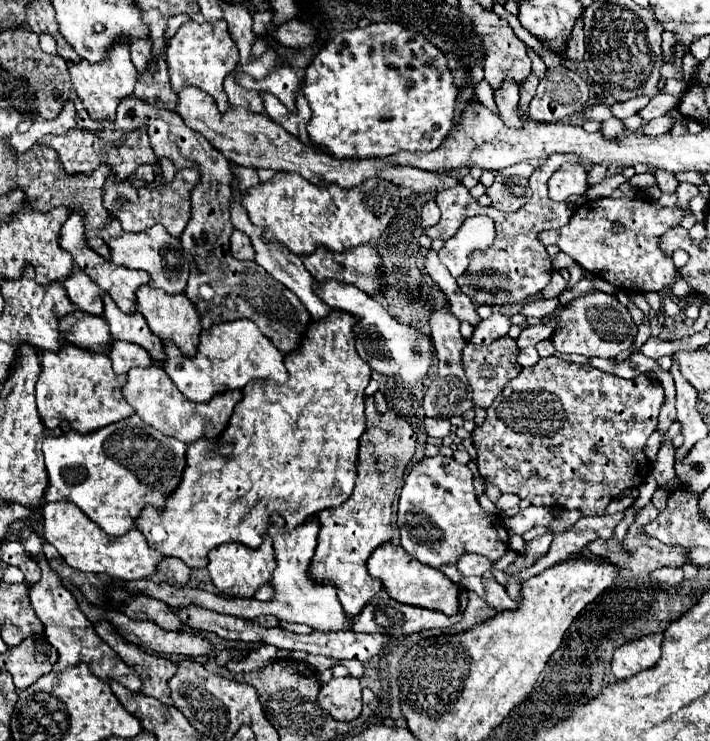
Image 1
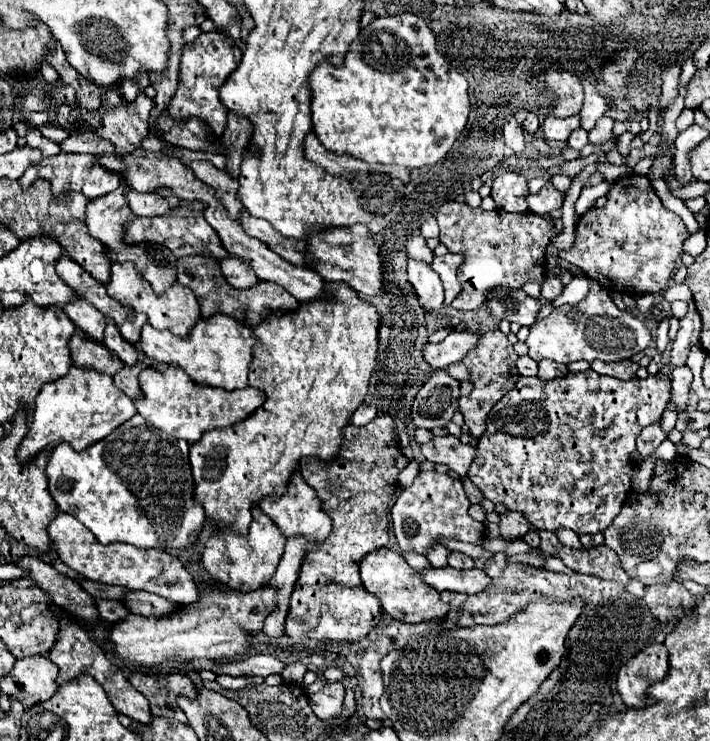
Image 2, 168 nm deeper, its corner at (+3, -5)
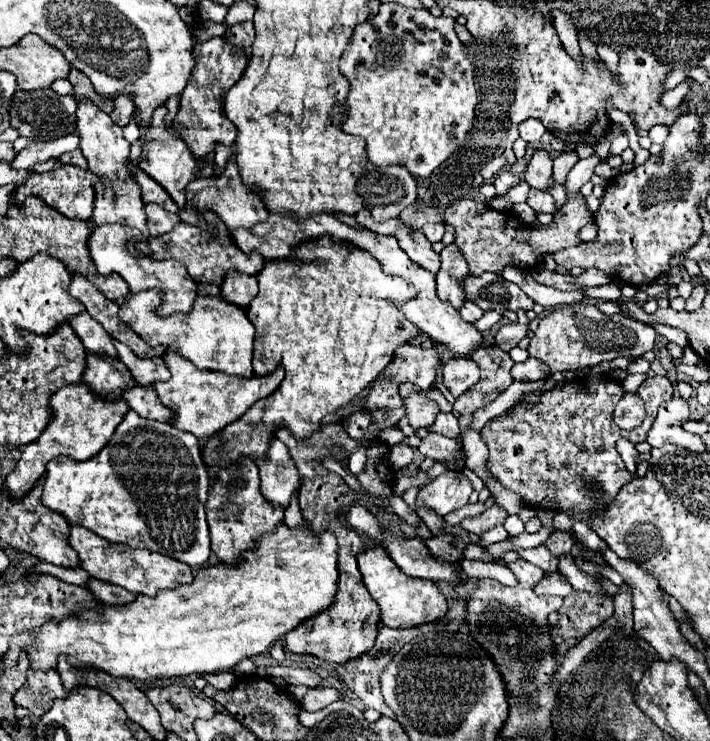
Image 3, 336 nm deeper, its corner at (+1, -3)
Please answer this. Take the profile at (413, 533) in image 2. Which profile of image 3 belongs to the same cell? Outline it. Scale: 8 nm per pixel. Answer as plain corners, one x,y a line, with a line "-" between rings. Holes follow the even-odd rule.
447,471
421,487
415,505
429,507
437,515
445,517
451,511
467,505
471,493
471,481
461,471

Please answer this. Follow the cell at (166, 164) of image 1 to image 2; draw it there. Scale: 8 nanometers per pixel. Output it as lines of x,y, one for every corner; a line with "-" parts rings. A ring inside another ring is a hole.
131,191
127,195
127,199
129,199
129,207
139,217
161,217
161,215
169,213
169,209
171,209
169,203
165,199
161,199
159,195
155,195
155,193

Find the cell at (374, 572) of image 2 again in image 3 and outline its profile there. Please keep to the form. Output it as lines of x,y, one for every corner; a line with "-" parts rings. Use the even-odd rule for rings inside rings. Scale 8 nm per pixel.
371,547
363,551
357,557
359,571
363,575
365,587
369,589
371,597
381,607
381,623
385,627
403,629
403,627
415,627
421,623
431,623
435,619
441,619
447,613
447,601
439,587
433,581
421,581
407,577
391,559
385,547

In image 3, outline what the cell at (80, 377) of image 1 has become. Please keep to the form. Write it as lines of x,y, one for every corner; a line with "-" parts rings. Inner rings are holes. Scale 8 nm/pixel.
83,381
65,385
59,391
55,391
51,395
49,405
51,405
49,425
43,429
39,439
35,439
33,443
29,443
21,449
21,459
17,461
17,467
5,479
7,491
11,493
13,499
23,497
35,485
35,481
43,475
45,465
53,457
71,455
73,459
85,461
85,459
93,457
95,453
99,453
111,439
117,425
123,421
125,413
129,411
129,403
123,397
115,397
115,399
101,397

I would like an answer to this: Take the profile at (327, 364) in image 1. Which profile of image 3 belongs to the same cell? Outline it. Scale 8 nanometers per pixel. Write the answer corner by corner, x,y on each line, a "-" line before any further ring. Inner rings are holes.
319,237
319,241
307,241
299,245
295,249
295,255
301,259
299,265
277,259
257,273
259,293
247,307
247,317
257,329
253,349
253,375
263,377
277,369
283,369
283,383
275,393
271,393
263,401
257,401
239,421
227,425
203,445
201,457
213,481
217,479
217,471
229,469
243,457
249,457
251,461
265,459
269,443
279,429
287,429
297,441
309,439
315,431
321,429
321,421
327,413
335,413
337,409
357,399
387,367
393,351
401,343
413,339
419,331
397,309
397,301
413,297
415,289
411,289
407,281
401,281
401,277
385,275
381,271
381,265
369,253
363,253
361,249
355,249
351,245
331,245
327,237

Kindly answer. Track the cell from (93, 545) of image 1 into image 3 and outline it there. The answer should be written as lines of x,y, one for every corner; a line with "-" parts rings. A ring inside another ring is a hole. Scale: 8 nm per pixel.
71,525
69,545
79,555
79,567
85,569
91,577
95,577
99,581
105,581
105,583
119,585
119,587
123,587
127,591
133,591
133,593
143,593
143,595
155,597
157,591
175,589
183,583
193,581
191,567
177,561
177,559
171,559
167,555
155,553
155,551
149,551
149,549
131,549
127,545
103,541
97,533
91,533
89,529
83,529
79,525

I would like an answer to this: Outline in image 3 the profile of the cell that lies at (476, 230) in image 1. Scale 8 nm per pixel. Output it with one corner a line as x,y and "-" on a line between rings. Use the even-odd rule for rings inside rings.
447,245
441,251
441,269
437,273
437,291
443,301
449,301
455,309
463,305
465,293
461,281
469,275
467,263
455,245

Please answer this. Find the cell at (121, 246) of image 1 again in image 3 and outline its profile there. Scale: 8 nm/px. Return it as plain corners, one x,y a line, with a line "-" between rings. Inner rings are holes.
81,99
79,101
79,111
77,115
77,129
81,135
81,151
89,161
89,169
95,171
101,177
101,183
105,185
101,189
101,193
97,193
95,197
95,209
93,215
89,219
89,223
93,227
101,227
105,223
113,223
113,211
117,211
121,224
129,225
142,229
142,237
140,240
147,240
148,228
146,226
147,216
143,201
141,201
141,187
131,179
131,175
119,173
121,169
129,169
127,167
127,157
129,157
129,141
123,137
123,129
119,125
115,125
111,121
111,117
107,113
103,113
93,101
89,99

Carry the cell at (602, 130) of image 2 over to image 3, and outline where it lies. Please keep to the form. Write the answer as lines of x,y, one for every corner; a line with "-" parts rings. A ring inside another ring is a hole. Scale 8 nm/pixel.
593,153
591,157
581,159
581,161
579,161
571,171
569,171
567,181
565,181
565,189
567,189
567,193
569,193
569,195
577,193
577,191
579,191
579,187
591,179
593,169
595,169
595,165
597,165
599,161
601,161
601,159

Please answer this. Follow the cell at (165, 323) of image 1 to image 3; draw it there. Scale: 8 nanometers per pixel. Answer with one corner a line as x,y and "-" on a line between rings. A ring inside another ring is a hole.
103,225
91,231
89,253
99,273
101,275
109,275
111,271
119,273
129,285
127,297
133,297
141,289
161,289
161,305
157,307
159,317
169,317
173,313
191,313
195,297
197,297
197,285
189,277
187,269
183,269
183,265
179,265
177,261
153,261
149,257
133,257
127,251
125,243
131,241
135,235
141,235
141,231
123,227
123,225

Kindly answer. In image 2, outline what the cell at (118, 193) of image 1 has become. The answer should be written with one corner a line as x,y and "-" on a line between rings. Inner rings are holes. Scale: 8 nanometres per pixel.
183,201
179,205
179,209
171,209
167,217
153,217
153,219
135,217
129,223
125,223
125,243
127,245
157,243
157,245
163,245
163,247
171,249
177,259
183,257
183,255
205,255
205,257
213,257
213,259
221,261
229,253
225,251
225,247
221,247
221,239
217,239
217,233
205,221
203,211
205,211
205,207
201,203

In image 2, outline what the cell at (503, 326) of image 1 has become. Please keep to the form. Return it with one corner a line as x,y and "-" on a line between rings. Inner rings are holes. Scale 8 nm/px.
451,331
441,343
427,343
423,347
423,357
433,369
447,369
451,363
465,357
465,353
477,343
479,335
481,333

